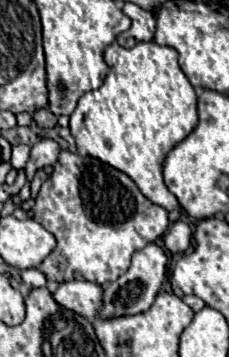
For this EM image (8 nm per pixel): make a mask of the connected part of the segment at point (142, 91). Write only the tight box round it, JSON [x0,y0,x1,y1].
[70,42,198,214]

